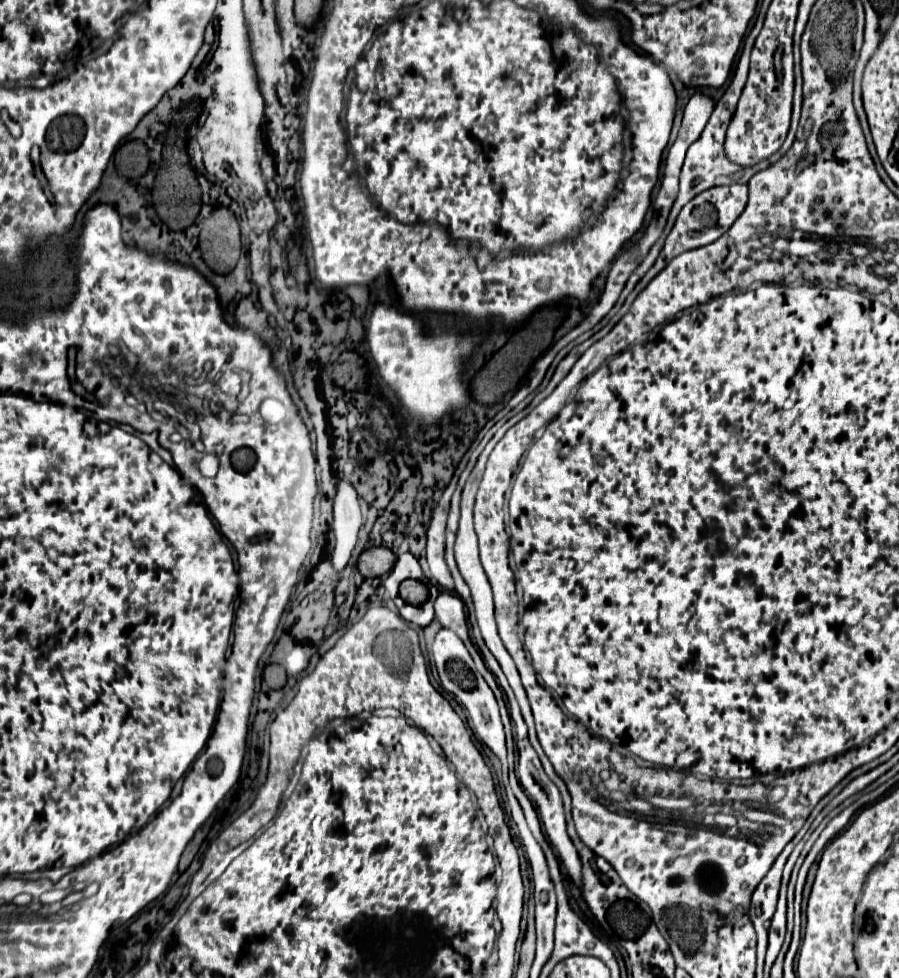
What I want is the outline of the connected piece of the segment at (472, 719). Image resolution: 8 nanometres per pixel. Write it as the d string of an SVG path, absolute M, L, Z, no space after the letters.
M442 628L432 642L432 656L434 656L434 664L438 668L438 674L440 674L442 688L446 692L454 694L456 700L462 704L462 708L466 708L468 722L470 722L470 728L476 734L476 738L480 742L484 742L500 760L506 760L504 728L502 728L502 722L500 722L500 712L498 712L494 692L490 690L490 686L486 684L482 674L476 670L474 660L470 656L470 652L466 650L464 642L452 630Z

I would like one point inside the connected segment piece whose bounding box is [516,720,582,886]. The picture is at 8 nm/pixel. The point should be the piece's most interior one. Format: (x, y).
(544, 794)

